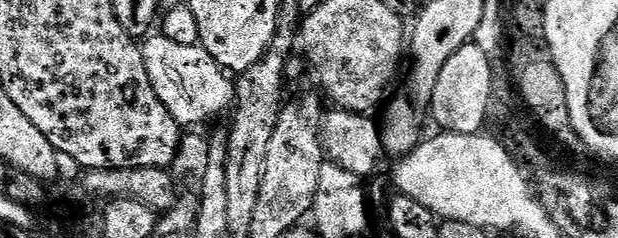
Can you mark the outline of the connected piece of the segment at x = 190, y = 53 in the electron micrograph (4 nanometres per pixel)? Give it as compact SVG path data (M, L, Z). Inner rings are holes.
M157 32L142 41L141 53L152 89L181 127L196 127L193 125L201 124L225 110L227 112L232 107L235 100L232 79L226 75L220 63L211 58L209 52L199 44L180 45Z

